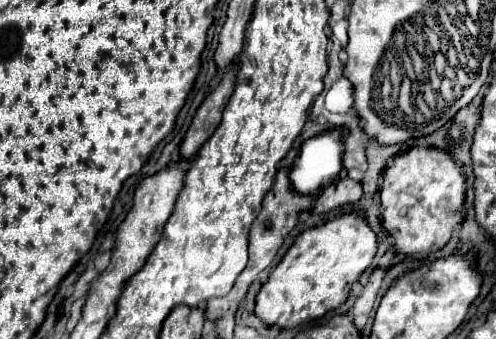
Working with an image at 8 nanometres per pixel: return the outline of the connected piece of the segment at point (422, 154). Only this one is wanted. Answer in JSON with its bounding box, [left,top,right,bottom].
[380,145,466,259]

